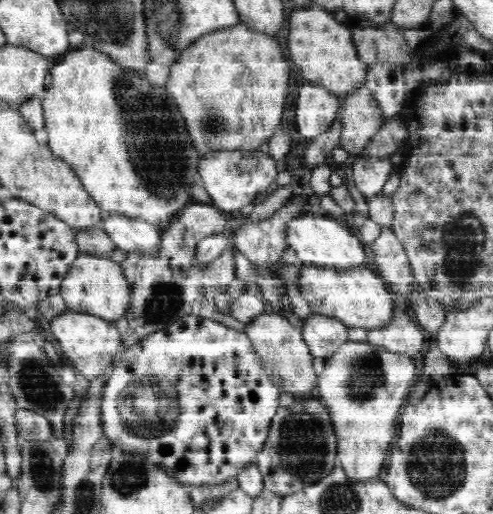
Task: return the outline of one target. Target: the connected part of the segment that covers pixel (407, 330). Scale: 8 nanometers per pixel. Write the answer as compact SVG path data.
M395 309L394 319L389 325L368 330L367 343L379 345L393 354L414 358L425 353L428 339L409 311Z

